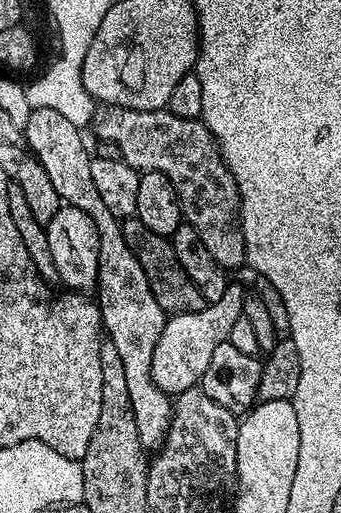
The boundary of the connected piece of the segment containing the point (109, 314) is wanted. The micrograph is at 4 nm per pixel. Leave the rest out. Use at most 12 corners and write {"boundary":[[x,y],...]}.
{"boundary":[[32,109],[26,150],[97,229],[97,302],[144,451],[162,447],[172,396],[151,380],[169,316],[93,185],[84,132]]}

